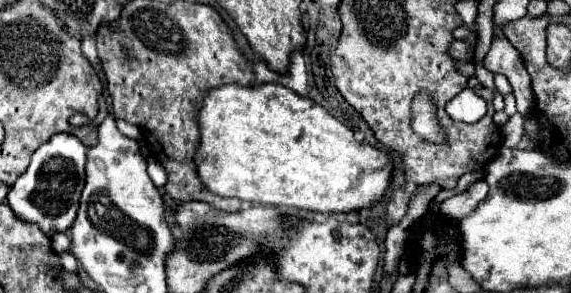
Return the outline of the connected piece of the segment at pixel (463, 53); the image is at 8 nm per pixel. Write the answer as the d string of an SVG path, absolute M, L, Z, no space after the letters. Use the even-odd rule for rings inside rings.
M454 40L454 42L450 44L450 48L448 48L448 56L454 60L469 62L473 59L473 50L475 49L469 44L464 44L462 40Z

